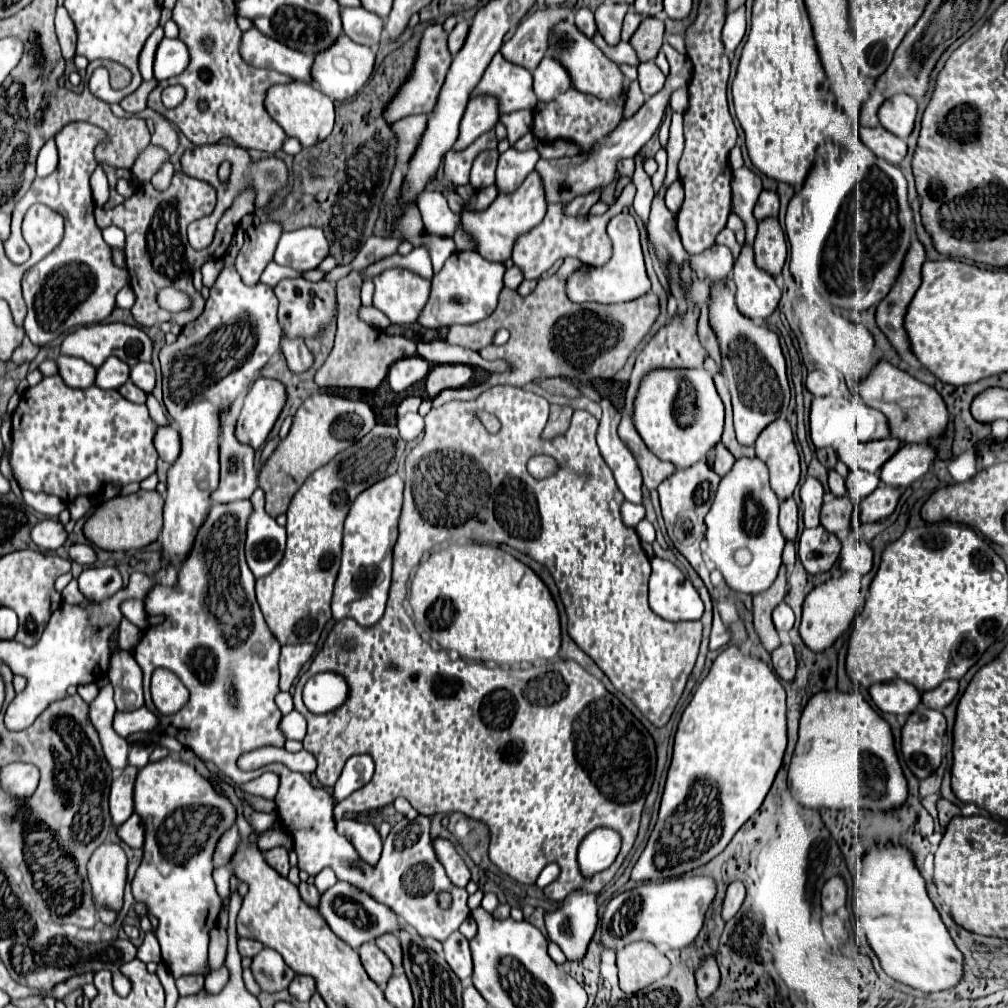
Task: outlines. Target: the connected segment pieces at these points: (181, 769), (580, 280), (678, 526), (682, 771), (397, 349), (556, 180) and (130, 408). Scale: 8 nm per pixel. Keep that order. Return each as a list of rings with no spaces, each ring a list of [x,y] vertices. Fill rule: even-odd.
[[[166,756],[158,762],[150,762],[146,764],[140,772],[138,772],[138,778],[136,778],[136,786],[134,786],[134,810],[142,816],[144,820],[144,828],[146,828],[146,842],[144,842],[144,858],[142,858],[142,864],[138,866],[136,870],[136,876],[132,880],[132,894],[134,894],[134,900],[144,904],[148,908],[148,914],[156,916],[160,926],[158,926],[158,942],[160,942],[160,948],[162,948],[162,958],[164,958],[164,964],[168,966],[168,970],[172,972],[174,978],[180,978],[184,974],[206,974],[206,956],[208,956],[208,944],[210,944],[210,928],[216,928],[218,924],[218,914],[220,914],[220,908],[222,908],[222,898],[218,896],[216,892],[216,884],[214,884],[214,878],[212,878],[212,872],[214,872],[214,864],[212,864],[212,856],[214,856],[214,848],[218,844],[218,840],[222,838],[222,832],[230,830],[230,826],[236,824],[236,806],[230,802],[228,796],[224,794],[218,794],[218,790],[210,784],[210,780],[206,780],[192,764],[188,762],[182,762],[180,758],[174,758],[174,756]]]
[[[618,214],[608,222],[608,236],[614,244],[614,256],[604,266],[586,266],[582,270],[576,270],[570,276],[570,282],[566,282],[566,292],[570,300],[574,302],[600,302],[600,304],[616,304],[634,300],[650,290],[650,280],[646,276],[646,267],[642,248],[640,248],[640,236],[638,228],[632,216]]]
[[[702,460],[702,462],[698,462],[698,464],[694,464],[686,470],[674,472],[670,478],[666,478],[658,486],[660,506],[662,506],[662,516],[664,516],[664,522],[666,522],[668,536],[674,542],[676,550],[692,564],[692,568],[704,580],[708,590],[712,588],[710,570],[704,570],[704,560],[702,560],[702,550],[700,550],[700,542],[702,542],[704,532],[706,532],[706,526],[702,524],[702,518],[710,510],[710,504],[714,500],[714,492],[718,488],[718,482],[720,482],[720,476],[712,468],[708,468],[706,460]]]
[[[730,644],[714,660],[708,676],[700,682],[692,702],[682,714],[678,732],[674,738],[672,764],[666,778],[666,788],[660,804],[660,814],[656,828],[648,840],[646,850],[632,868],[634,882],[656,882],[660,878],[684,876],[700,866],[706,866],[714,856],[718,856],[734,834],[758,812],[762,806],[776,772],[782,766],[782,756],[786,750],[786,692],[774,670],[760,658],[744,656],[738,646]],[[674,820],[672,852],[662,856],[658,852],[660,836],[670,828]]]
[[[350,272],[348,276],[340,278],[336,282],[338,292],[338,332],[336,332],[336,344],[322,364],[322,368],[316,372],[316,384],[322,388],[364,388],[364,390],[376,390],[382,380],[388,374],[388,368],[400,360],[416,354],[416,342],[404,338],[404,336],[388,336],[382,330],[372,328],[364,320],[360,320],[358,310],[362,306],[360,302],[360,288],[362,288],[362,276],[360,272]]]
[[[664,42],[662,46],[668,62],[670,62],[670,74],[666,78],[664,88],[648,98],[644,102],[644,106],[630,118],[622,120],[622,124],[618,124],[618,128],[608,136],[606,144],[602,144],[602,148],[598,148],[598,152],[590,152],[590,156],[572,156],[572,158],[558,158],[558,160],[538,160],[536,164],[536,172],[542,178],[542,188],[546,194],[546,202],[548,204],[558,204],[558,202],[572,202],[576,196],[584,196],[596,190],[604,190],[608,188],[614,178],[616,178],[616,164],[622,158],[634,158],[640,148],[652,138],[652,134],[660,128],[660,122],[664,118],[666,106],[670,104],[670,96],[674,90],[678,90],[680,86],[688,86],[688,82],[692,80],[692,62],[688,56],[680,54],[678,50],[674,50],[670,44]]]
[[[48,376],[40,384],[28,388],[12,414],[12,470],[20,482],[34,494],[44,492],[58,496],[64,502],[74,502],[80,496],[92,498],[106,484],[126,486],[132,482],[142,482],[156,472],[158,452],[154,448],[154,434],[158,424],[150,418],[146,404],[128,402],[118,390],[102,390],[90,386],[86,390],[70,388],[60,376]]]

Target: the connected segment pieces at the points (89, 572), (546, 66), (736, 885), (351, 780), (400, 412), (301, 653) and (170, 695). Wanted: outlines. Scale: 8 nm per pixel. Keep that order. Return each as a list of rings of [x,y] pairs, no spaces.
[[[112,566],[86,568],[78,576],[78,588],[90,602],[102,602],[114,596],[122,588],[122,576]]]
[[[550,56],[542,58],[542,62],[532,72],[532,78],[534,78],[534,92],[542,102],[552,100],[556,94],[562,94],[572,86],[566,76],[566,70]]]
[[[732,882],[728,886],[726,896],[724,896],[724,904],[722,904],[722,920],[730,920],[740,910],[744,896],[746,896],[746,888],[742,882]]]
[[[356,754],[346,760],[346,766],[334,786],[334,798],[336,802],[344,800],[364,784],[372,780],[374,774],[374,760],[368,754]]]
[[[409,396],[405,398],[397,408],[397,416],[402,417],[410,412],[417,412],[422,402],[418,396]]]
[[[310,642],[282,646],[282,656],[280,656],[280,690],[290,690],[290,686],[294,682],[294,678],[298,676],[300,668],[314,654],[314,648],[316,646],[310,644]]]
[[[158,668],[152,674],[152,700],[160,714],[174,714],[178,712],[186,700],[188,690],[178,680],[178,676],[167,669]]]

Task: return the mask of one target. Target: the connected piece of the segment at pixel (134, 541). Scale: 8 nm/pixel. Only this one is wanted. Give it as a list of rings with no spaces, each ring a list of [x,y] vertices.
[[[138,490],[136,494],[130,496],[118,496],[112,500],[104,500],[94,516],[90,516],[84,524],[84,534],[88,540],[92,540],[94,546],[102,550],[112,550],[112,552],[126,552],[126,550],[140,550],[152,542],[162,532],[162,508],[164,508],[164,498],[154,490]]]

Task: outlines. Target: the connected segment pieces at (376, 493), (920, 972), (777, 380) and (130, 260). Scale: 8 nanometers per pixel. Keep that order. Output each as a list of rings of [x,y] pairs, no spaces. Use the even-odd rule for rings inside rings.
[[[394,474],[366,488],[352,502],[344,524],[342,566],[332,598],[334,620],[352,618],[360,626],[372,626],[382,618],[392,584],[392,552],[398,540],[398,520],[404,502],[402,492],[404,482],[398,474]]]
[[[882,846],[870,850],[856,880],[858,924],[880,958],[880,964],[894,980],[922,992],[952,988],[962,978],[962,954],[954,946],[938,910],[926,894],[926,884],[914,868],[914,858],[902,846]]]
[[[714,282],[710,286],[708,312],[710,326],[718,338],[722,366],[732,394],[736,438],[740,444],[750,446],[772,420],[780,418],[786,412],[790,402],[790,386],[786,378],[786,362],[782,356],[782,348],[776,332],[754,324],[748,316],[742,316],[734,300],[734,288],[728,282]]]
[[[176,172],[172,178],[172,184],[168,190],[158,192],[152,188],[150,182],[140,184],[138,192],[124,200],[122,204],[118,204],[112,210],[104,210],[104,208],[96,208],[96,224],[100,228],[106,226],[118,226],[126,232],[126,266],[130,272],[130,286],[136,292],[136,304],[132,306],[132,314],[136,318],[138,324],[142,326],[156,326],[162,324],[166,320],[172,320],[180,326],[186,326],[188,322],[196,320],[202,310],[204,310],[204,300],[202,296],[198,296],[194,292],[192,286],[192,274],[196,268],[200,268],[206,260],[212,258],[220,258],[226,252],[232,236],[236,232],[238,222],[242,220],[242,216],[246,216],[248,212],[254,210],[254,194],[252,192],[244,192],[230,210],[226,210],[226,214],[222,216],[222,220],[218,222],[216,234],[214,234],[214,242],[221,242],[221,245],[210,246],[206,250],[194,250],[188,244],[186,238],[186,226],[198,218],[204,218],[208,214],[212,214],[214,204],[216,204],[216,192],[210,184],[200,182],[200,180],[188,180],[188,176],[184,172]],[[162,288],[176,288],[182,290],[190,296],[192,306],[182,310],[182,312],[168,312],[164,308],[160,308],[156,296]]]

